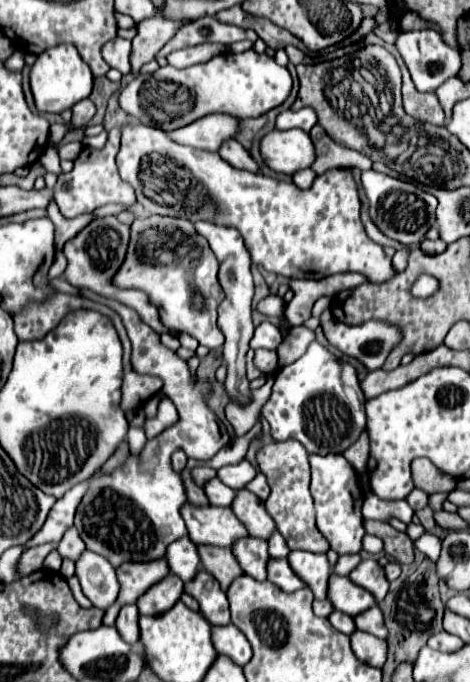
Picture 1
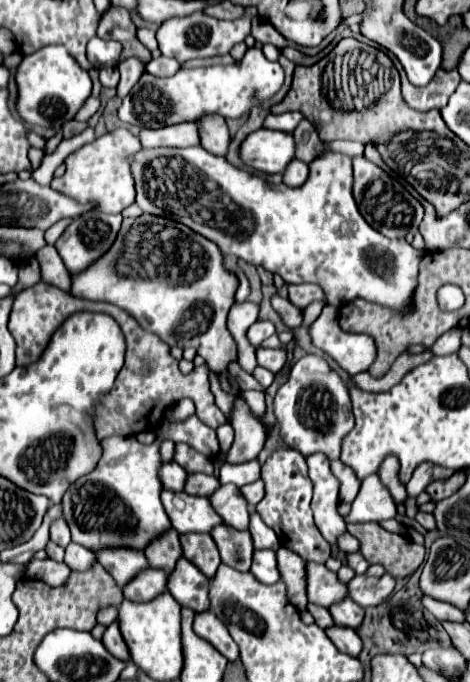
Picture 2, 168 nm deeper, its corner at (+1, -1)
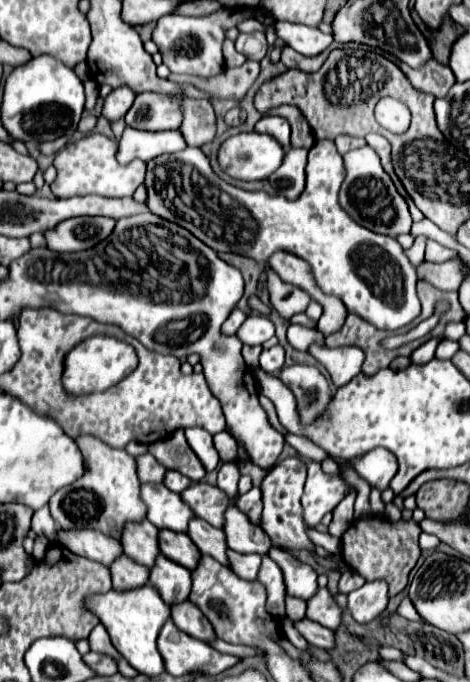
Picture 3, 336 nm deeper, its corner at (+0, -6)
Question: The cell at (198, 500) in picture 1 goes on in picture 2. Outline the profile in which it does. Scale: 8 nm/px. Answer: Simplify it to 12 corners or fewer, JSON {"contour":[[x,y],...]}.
{"contour":[[174,461],[162,463],[160,483],[164,489],[184,491],[186,471]]}

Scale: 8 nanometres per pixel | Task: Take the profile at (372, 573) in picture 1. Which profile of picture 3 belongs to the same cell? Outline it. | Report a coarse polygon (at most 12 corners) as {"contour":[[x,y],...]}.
{"contour":[[385,580],[349,592],[347,610],[359,624],[383,614],[389,602]]}

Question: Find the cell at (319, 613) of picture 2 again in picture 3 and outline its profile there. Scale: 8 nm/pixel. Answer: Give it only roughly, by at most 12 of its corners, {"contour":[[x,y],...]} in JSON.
{"contour":[[287,596],[287,616],[305,620],[305,600]]}

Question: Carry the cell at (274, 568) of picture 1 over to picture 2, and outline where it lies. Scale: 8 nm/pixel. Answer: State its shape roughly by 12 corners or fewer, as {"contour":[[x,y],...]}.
{"contour":[[254,551],[250,573],[262,583],[280,581],[276,553]]}

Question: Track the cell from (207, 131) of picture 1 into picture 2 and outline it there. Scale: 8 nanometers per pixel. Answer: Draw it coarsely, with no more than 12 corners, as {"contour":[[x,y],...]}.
{"contour":[[194,123],[142,129],[142,147],[192,147]]}

